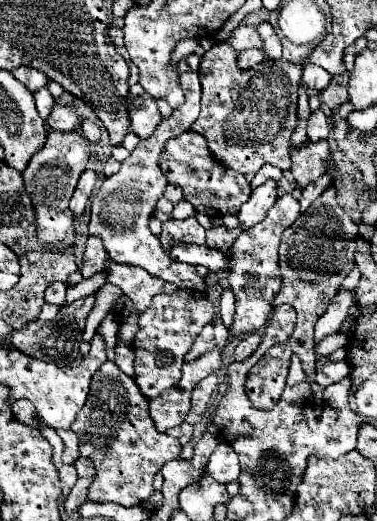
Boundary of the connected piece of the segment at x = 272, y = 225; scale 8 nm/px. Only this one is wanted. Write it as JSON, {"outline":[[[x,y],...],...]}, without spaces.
{"outline":[[[284,194],[276,200],[274,208],[260,224],[244,230],[232,244],[230,250],[232,264],[230,264],[228,282],[236,296],[236,314],[234,314],[234,324],[230,328],[230,336],[256,332],[266,324],[272,312],[272,300],[280,290],[280,264],[278,264],[280,236],[284,228],[290,228],[298,216],[300,216],[298,200],[294,200],[290,194]]]}

